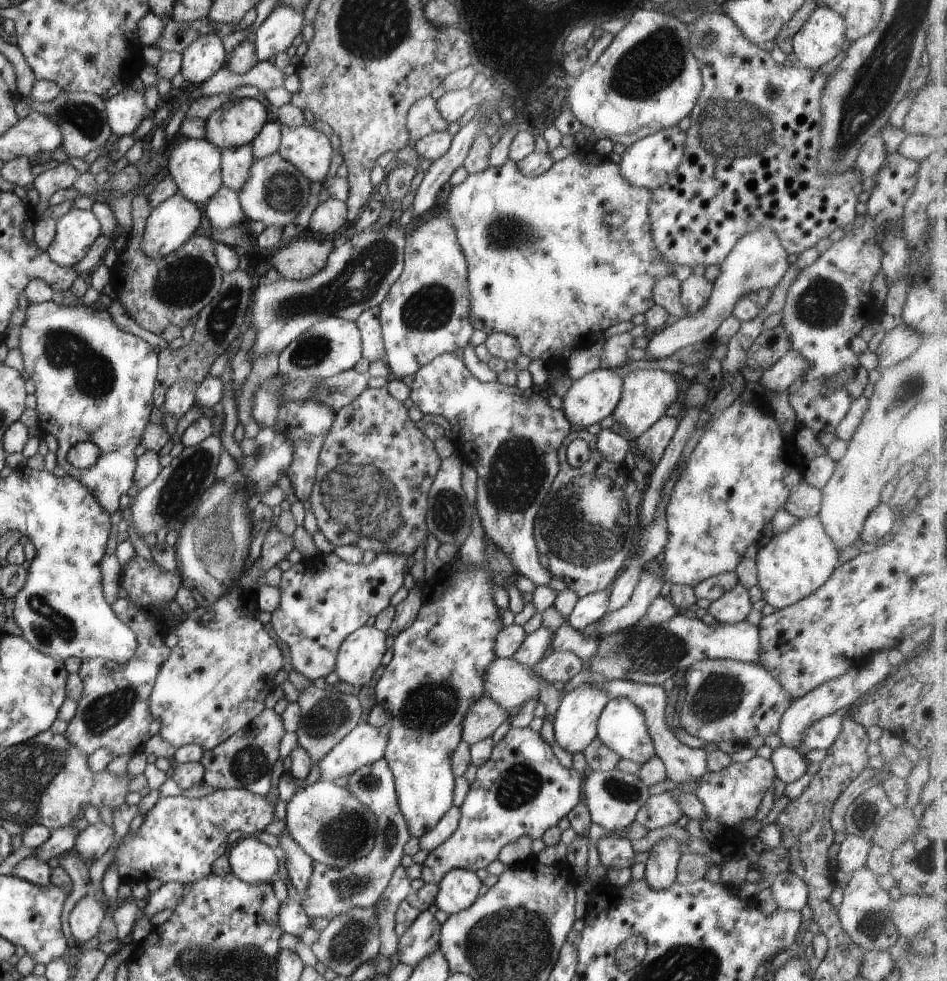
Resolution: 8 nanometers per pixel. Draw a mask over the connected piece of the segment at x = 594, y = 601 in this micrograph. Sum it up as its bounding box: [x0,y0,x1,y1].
[568,587,610,630]

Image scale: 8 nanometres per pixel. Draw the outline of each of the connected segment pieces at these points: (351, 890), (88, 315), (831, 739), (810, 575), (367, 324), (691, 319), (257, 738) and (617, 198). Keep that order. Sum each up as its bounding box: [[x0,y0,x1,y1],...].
[[301,757,411,921],[19,300,158,512],[798,715,844,756],[757,515,840,609],[355,307,386,362],[644,226,789,361],[199,709,286,796],[444,147,676,367]]

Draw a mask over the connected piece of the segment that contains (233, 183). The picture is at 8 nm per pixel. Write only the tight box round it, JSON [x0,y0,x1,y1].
[220,143,255,192]

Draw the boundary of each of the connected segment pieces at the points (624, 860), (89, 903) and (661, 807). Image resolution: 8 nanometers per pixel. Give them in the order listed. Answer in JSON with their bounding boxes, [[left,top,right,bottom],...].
[[597,834,635,868],[68,891,106,944],[634,791,682,830]]

